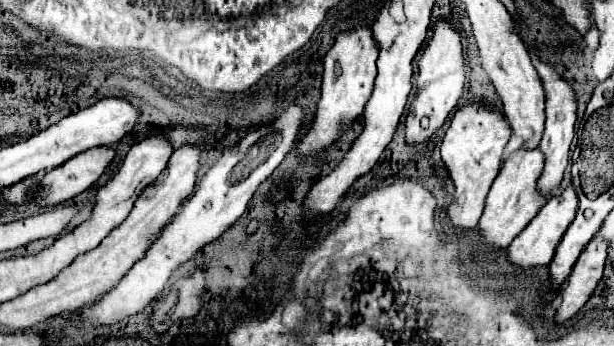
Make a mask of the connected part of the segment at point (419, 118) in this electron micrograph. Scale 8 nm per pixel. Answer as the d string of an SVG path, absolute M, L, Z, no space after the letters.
M440 16L434 24L432 38L428 40L422 56L418 60L418 78L416 78L416 96L412 98L408 116L406 116L406 140L424 142L428 140L448 118L448 114L456 108L466 82L466 58L462 48L462 34L454 28L454 24Z

